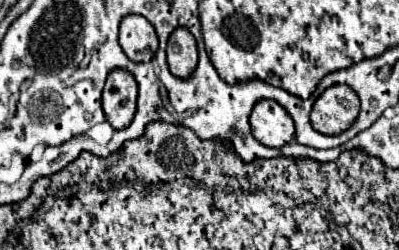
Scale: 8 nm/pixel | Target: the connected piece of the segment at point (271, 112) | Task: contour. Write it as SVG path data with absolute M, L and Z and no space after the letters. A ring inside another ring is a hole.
M260 100L250 114L252 134L270 148L282 148L296 136L292 116L274 100Z

